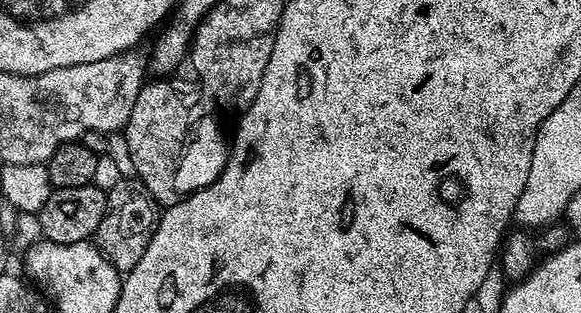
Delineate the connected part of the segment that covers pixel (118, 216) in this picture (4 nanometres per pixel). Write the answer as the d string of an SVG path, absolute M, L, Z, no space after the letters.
M134 176L115 182L107 190L107 207L105 216L101 216L101 224L93 239L100 252L120 272L132 270L145 256L145 248L149 248L149 240L155 231L155 223L159 221L160 211L155 198L147 191L145 184Z

